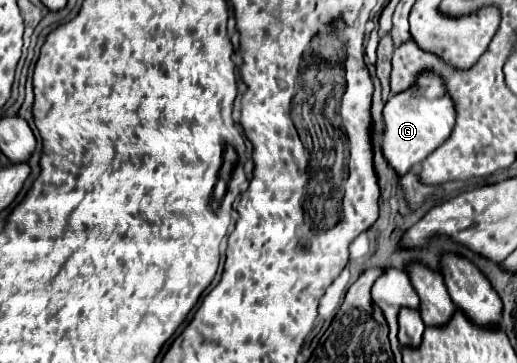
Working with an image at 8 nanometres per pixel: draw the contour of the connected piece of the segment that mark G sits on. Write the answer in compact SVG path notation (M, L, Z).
M426 73L418 77L412 89L390 97L382 111L382 117L384 117L384 131L380 143L382 155L394 173L406 175L414 165L424 161L428 153L432 153L438 145L442 145L448 139L454 127L456 111L452 99L446 95L440 77L434 73Z

